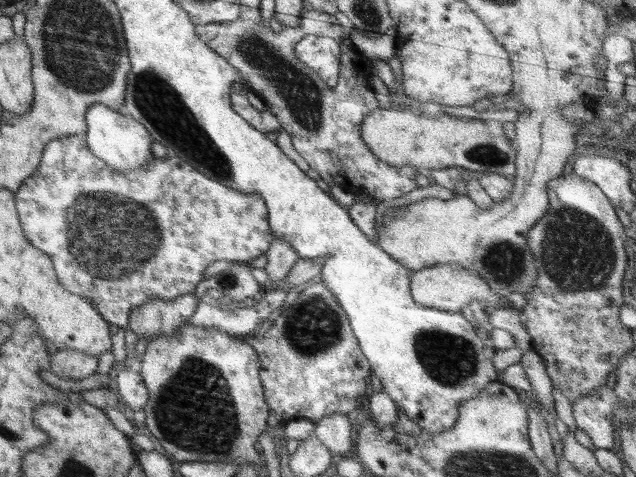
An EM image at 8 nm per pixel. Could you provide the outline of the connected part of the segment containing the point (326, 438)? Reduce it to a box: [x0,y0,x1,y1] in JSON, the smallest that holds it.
[313,413,355,455]

